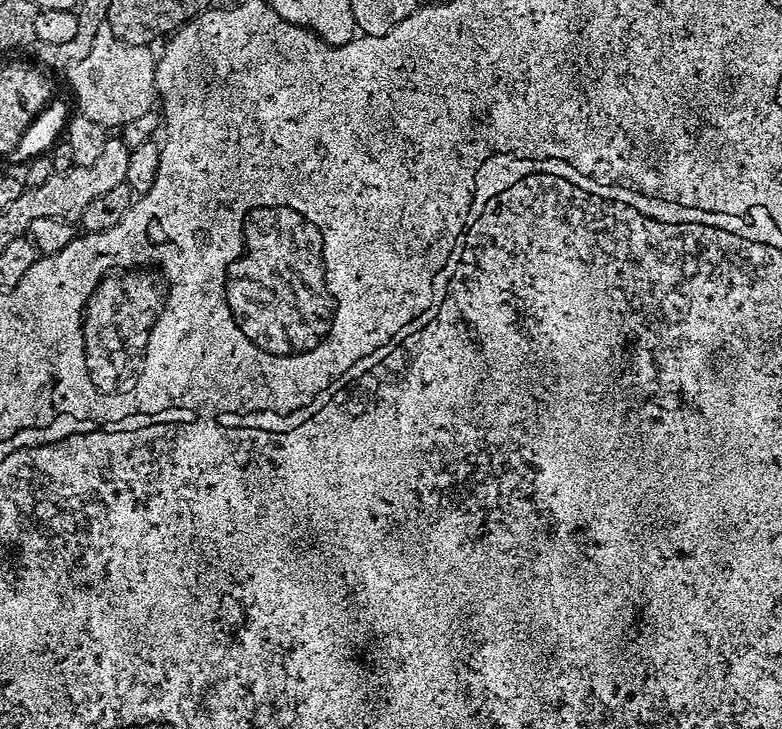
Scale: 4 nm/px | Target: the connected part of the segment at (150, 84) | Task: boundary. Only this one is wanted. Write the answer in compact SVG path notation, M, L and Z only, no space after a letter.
M103 22L89 46L78 61L74 61L66 68L65 74L74 90L80 108L79 113L92 122L98 122L105 128L120 126L140 119L146 115L152 104L155 105L156 90L156 56L145 46L130 45L115 34L109 23Z

